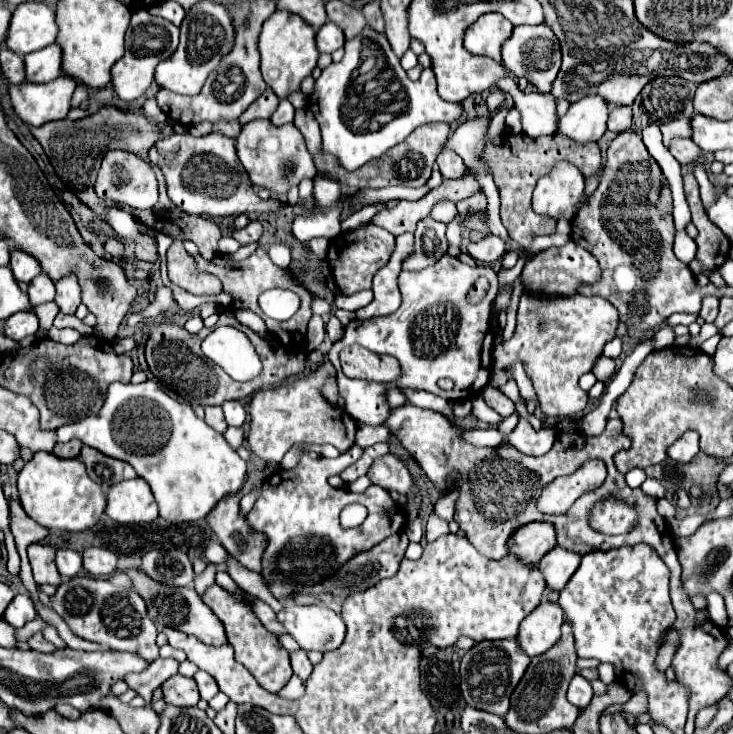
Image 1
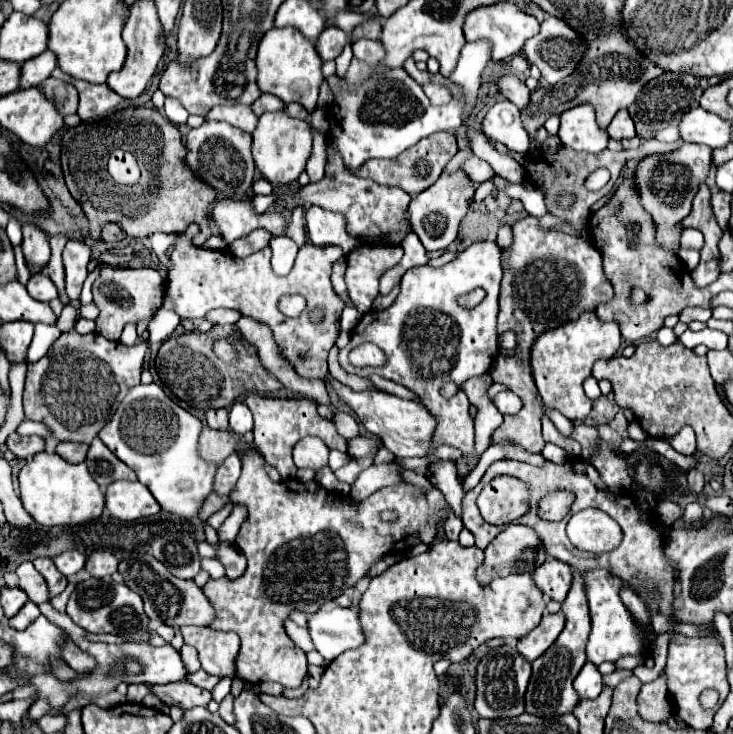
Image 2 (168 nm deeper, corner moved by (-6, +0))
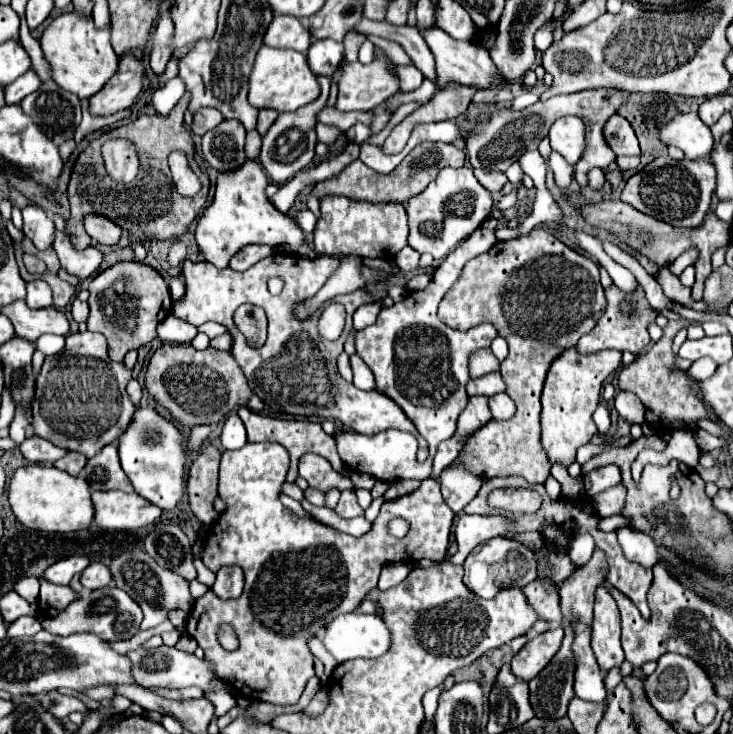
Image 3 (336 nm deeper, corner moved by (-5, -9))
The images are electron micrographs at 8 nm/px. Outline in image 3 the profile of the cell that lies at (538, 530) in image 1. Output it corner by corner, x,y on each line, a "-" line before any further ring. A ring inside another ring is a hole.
495,537
481,543
477,549
469,553
463,565
465,565
463,583
467,585
467,589
471,589
477,597
483,599
493,599
499,593
499,589
525,587
527,583
537,579
537,559
531,553
531,549
521,545
519,541
503,537

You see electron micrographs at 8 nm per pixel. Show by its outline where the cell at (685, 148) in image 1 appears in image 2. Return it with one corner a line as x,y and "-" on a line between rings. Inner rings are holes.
682,144
680,148
668,152
668,154
650,154
642,158
636,166
636,184
638,194
642,200
642,206
646,212
654,218
658,224
656,232
656,244
660,248
666,248
674,254
678,254
678,238
680,238
680,220
686,218
692,210
692,200
700,188
702,182
706,182
710,164
712,164
712,148
706,148
702,144

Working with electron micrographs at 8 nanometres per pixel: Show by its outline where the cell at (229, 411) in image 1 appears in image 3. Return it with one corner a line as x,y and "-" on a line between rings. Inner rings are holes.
237,413
229,415
229,419
225,421
223,433
221,433
221,443
225,449
241,449
247,443
245,425

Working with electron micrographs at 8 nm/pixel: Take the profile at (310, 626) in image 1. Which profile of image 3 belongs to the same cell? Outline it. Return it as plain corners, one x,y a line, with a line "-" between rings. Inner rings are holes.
345,613
335,617
329,625
317,631
317,635
325,649
339,661
349,661
349,659
359,659
359,657
381,657
389,649
389,631
385,623
381,621
379,615
365,615
365,613

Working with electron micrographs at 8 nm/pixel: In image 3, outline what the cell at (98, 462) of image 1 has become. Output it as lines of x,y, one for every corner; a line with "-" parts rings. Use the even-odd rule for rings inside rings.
115,443
105,445
105,449
101,449
95,457
91,457
83,467
83,475
93,491
109,491
109,489
121,489
125,493
133,491
131,481
127,479
127,475
119,465

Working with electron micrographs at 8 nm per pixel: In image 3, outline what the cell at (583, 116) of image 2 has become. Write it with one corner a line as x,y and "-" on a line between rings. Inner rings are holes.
561,117
553,123
553,127
549,129
549,139
551,139
551,147
569,163
575,165
585,147
587,147
587,139
585,139
585,125
579,117

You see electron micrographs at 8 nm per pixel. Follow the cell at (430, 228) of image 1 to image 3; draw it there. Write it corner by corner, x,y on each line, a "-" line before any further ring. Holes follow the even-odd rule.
445,167
437,179
405,205
409,215
409,245
419,253
429,253
437,261
445,259
461,241
465,241
491,213
491,193
481,187
469,167

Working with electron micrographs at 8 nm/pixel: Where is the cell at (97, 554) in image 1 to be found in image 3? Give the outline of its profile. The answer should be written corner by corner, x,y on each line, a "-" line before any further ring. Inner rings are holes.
91,563
83,573
81,573
81,583
85,589
95,591
101,587
107,587
111,583
111,571
103,563

